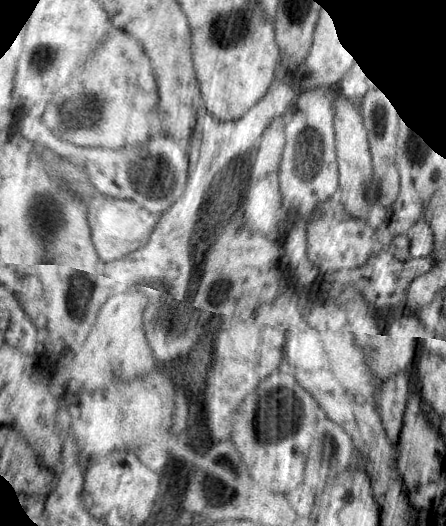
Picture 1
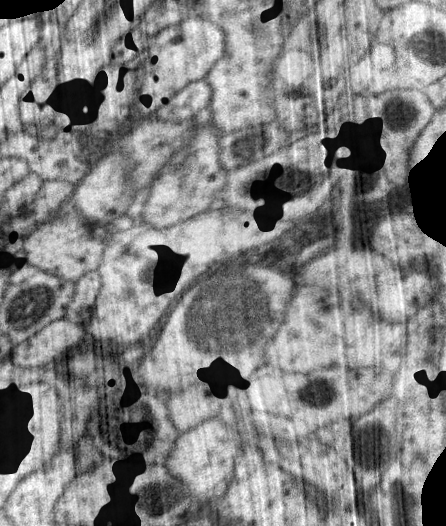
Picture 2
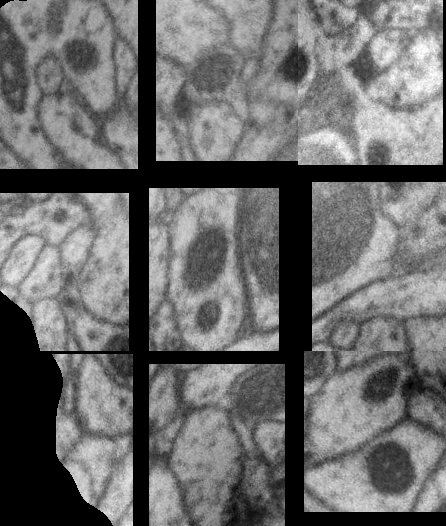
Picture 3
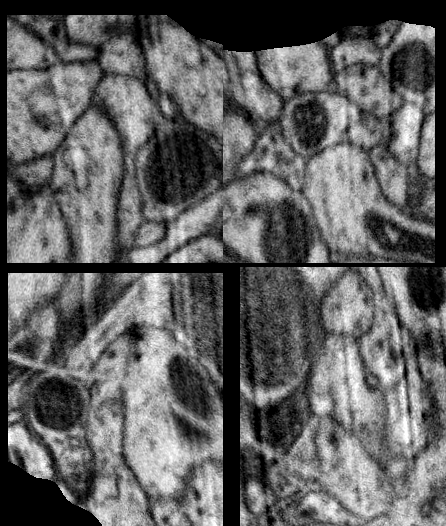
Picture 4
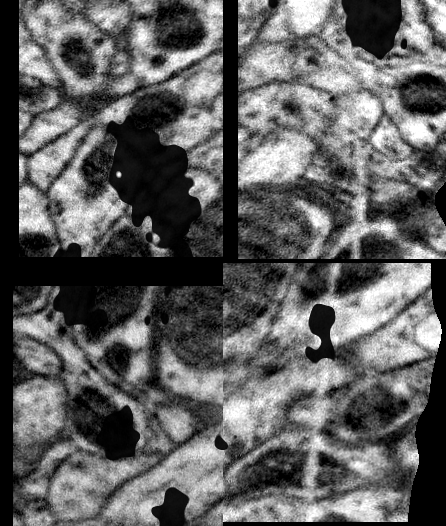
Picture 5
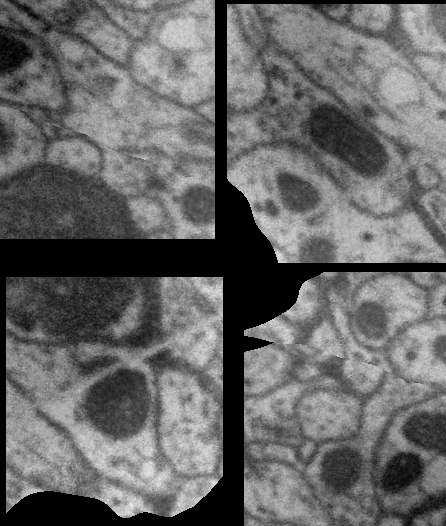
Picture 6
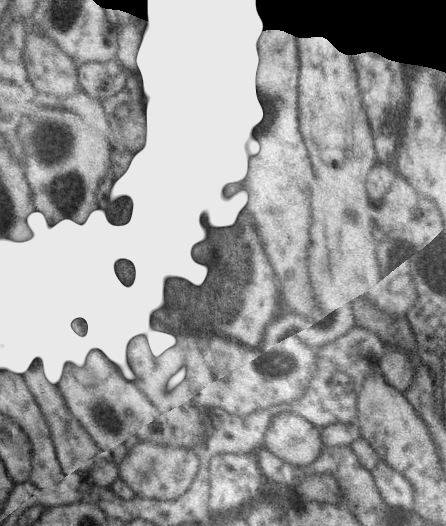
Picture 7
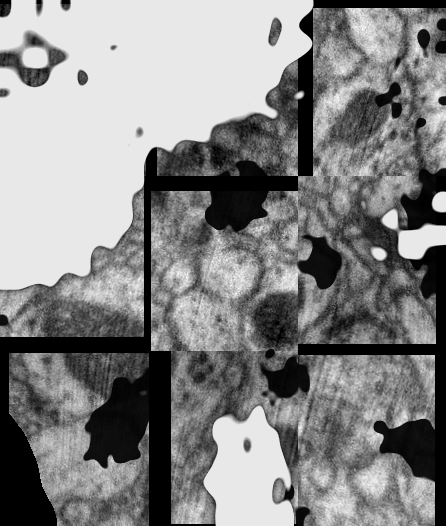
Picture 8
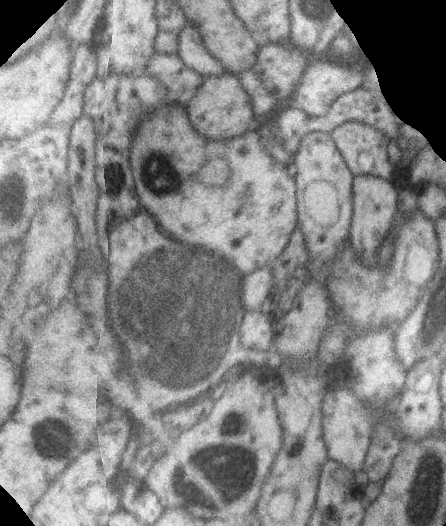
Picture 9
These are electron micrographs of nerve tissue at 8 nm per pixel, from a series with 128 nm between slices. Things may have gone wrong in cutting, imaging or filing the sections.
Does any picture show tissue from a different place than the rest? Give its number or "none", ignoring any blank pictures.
8

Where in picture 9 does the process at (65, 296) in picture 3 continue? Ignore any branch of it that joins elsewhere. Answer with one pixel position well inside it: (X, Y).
(362, 147)

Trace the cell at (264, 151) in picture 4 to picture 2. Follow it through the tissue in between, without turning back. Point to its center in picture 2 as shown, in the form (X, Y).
(79, 313)

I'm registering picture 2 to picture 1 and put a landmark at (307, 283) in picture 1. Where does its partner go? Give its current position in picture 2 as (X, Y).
(108, 220)

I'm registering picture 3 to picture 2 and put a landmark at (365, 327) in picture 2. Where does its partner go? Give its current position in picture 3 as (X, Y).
(417, 134)

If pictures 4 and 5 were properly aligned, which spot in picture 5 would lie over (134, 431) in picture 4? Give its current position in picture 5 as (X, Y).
(366, 319)

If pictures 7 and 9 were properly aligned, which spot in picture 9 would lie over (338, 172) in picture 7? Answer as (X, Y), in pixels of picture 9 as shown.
(9, 346)

